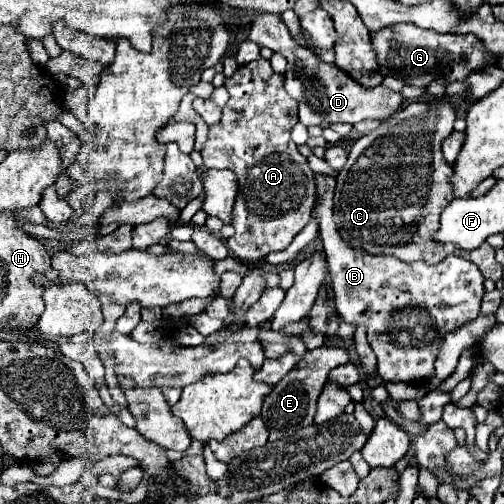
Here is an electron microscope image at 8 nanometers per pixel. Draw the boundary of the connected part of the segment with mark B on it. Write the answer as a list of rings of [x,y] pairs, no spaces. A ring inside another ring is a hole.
[[[326,175],[326,185],[328,189],[318,195],[318,201],[314,205],[314,217],[318,221],[318,231],[320,231],[320,239],[324,245],[324,251],[328,255],[328,269],[330,269],[330,281],[334,287],[334,295],[336,295],[336,309],[340,311],[340,317],[346,323],[354,323],[354,325],[366,325],[368,329],[368,341],[372,351],[378,357],[378,375],[382,377],[384,383],[416,383],[416,381],[428,381],[434,375],[434,361],[440,349],[440,343],[444,339],[444,335],[448,331],[454,331],[456,327],[462,327],[466,321],[472,321],[478,317],[480,313],[480,301],[484,295],[484,277],[480,273],[480,269],[474,263],[468,263],[462,257],[454,257],[452,259],[444,259],[444,263],[440,265],[426,265],[424,261],[415,261],[406,263],[396,259],[394,256],[388,255],[370,255],[362,249],[354,249],[350,247],[338,233],[338,227],[334,223],[334,185],[336,179],[332,175]],[[398,307],[406,307],[406,309],[424,309],[428,315],[424,315],[424,311],[404,311],[404,315],[396,315],[396,331],[394,329],[394,319],[386,317],[386,311],[394,311]]]

